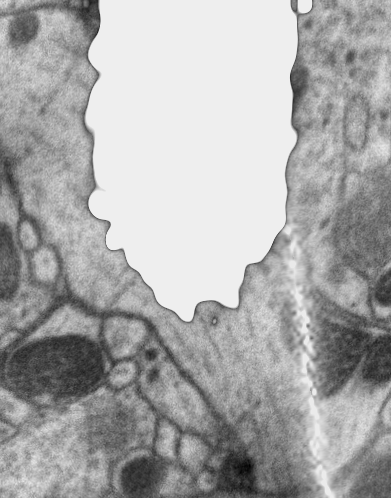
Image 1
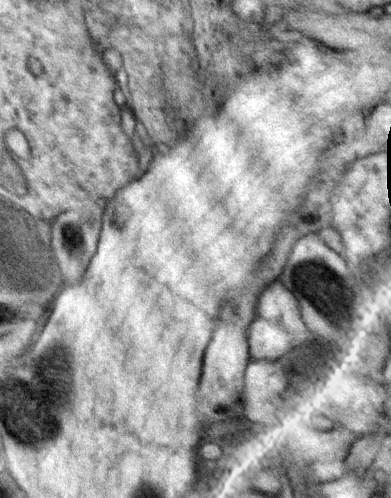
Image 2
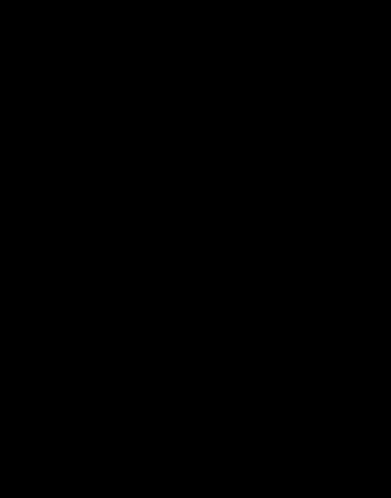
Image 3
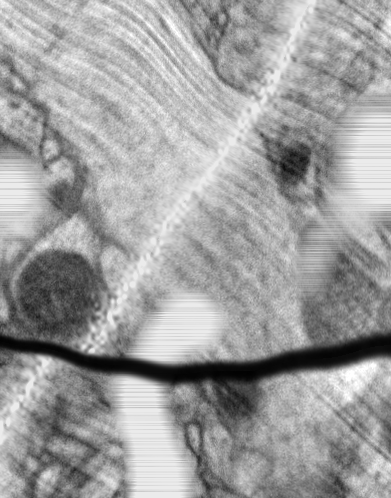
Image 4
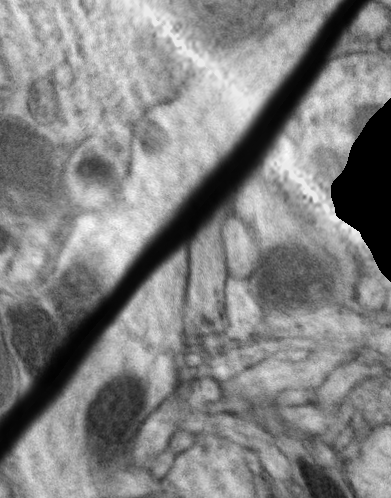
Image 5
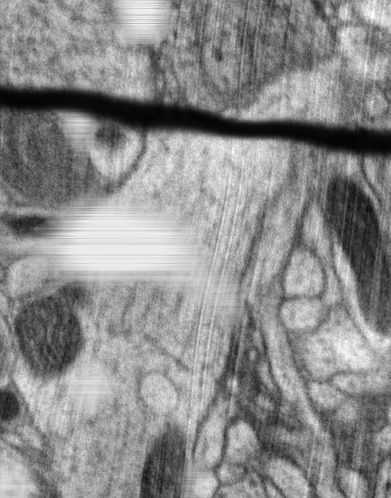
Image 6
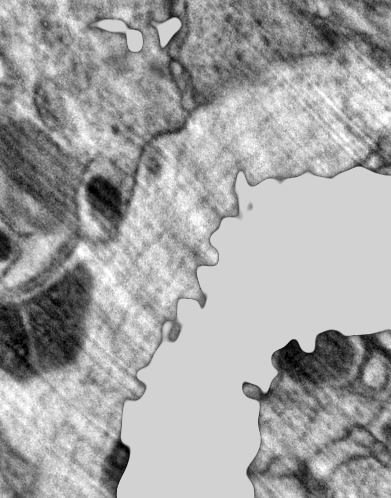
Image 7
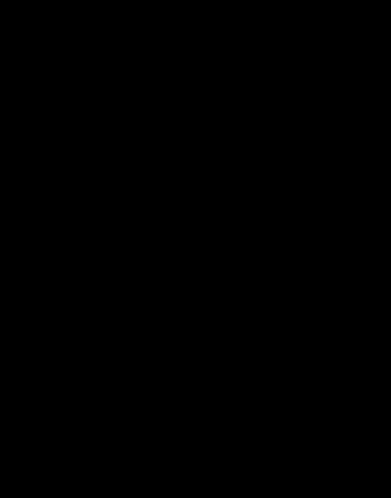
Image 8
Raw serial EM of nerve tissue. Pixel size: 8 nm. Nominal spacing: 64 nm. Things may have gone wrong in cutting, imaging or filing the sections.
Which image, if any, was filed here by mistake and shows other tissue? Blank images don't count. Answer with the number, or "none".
none

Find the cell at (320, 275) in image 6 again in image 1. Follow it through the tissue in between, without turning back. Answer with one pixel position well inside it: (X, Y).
(127, 339)

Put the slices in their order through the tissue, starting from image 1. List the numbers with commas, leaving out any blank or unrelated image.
1, 4, 7, 5, 2, 6

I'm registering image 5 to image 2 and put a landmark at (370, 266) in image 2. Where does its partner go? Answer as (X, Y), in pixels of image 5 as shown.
(324, 161)

